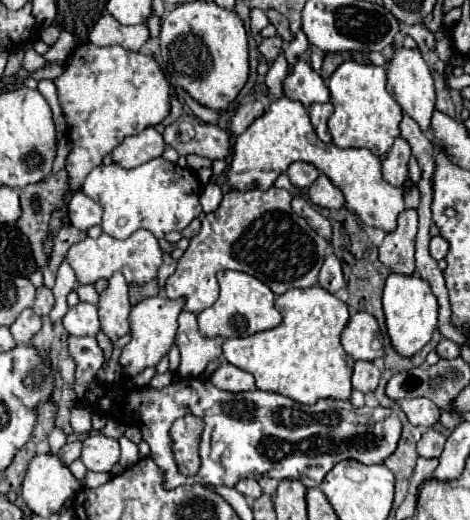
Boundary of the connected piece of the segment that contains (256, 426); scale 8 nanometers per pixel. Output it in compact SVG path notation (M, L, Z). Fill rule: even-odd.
M180 379L160 391L146 389L146 397L142 395L138 403L132 401L132 393L122 393L118 399L104 395L96 403L96 411L110 413L124 423L136 423L140 427L142 439L152 449L152 459L164 471L166 487L194 483L234 487L244 477L260 475L280 481L310 479L320 485L324 475L342 459L352 457L364 465L382 463L396 449L402 431L398 415L386 407L354 407L350 401L338 399L304 405L272 391L222 391L202 379ZM188 413L202 417L206 423L200 439L202 467L194 477L184 477L172 459L170 427Z

